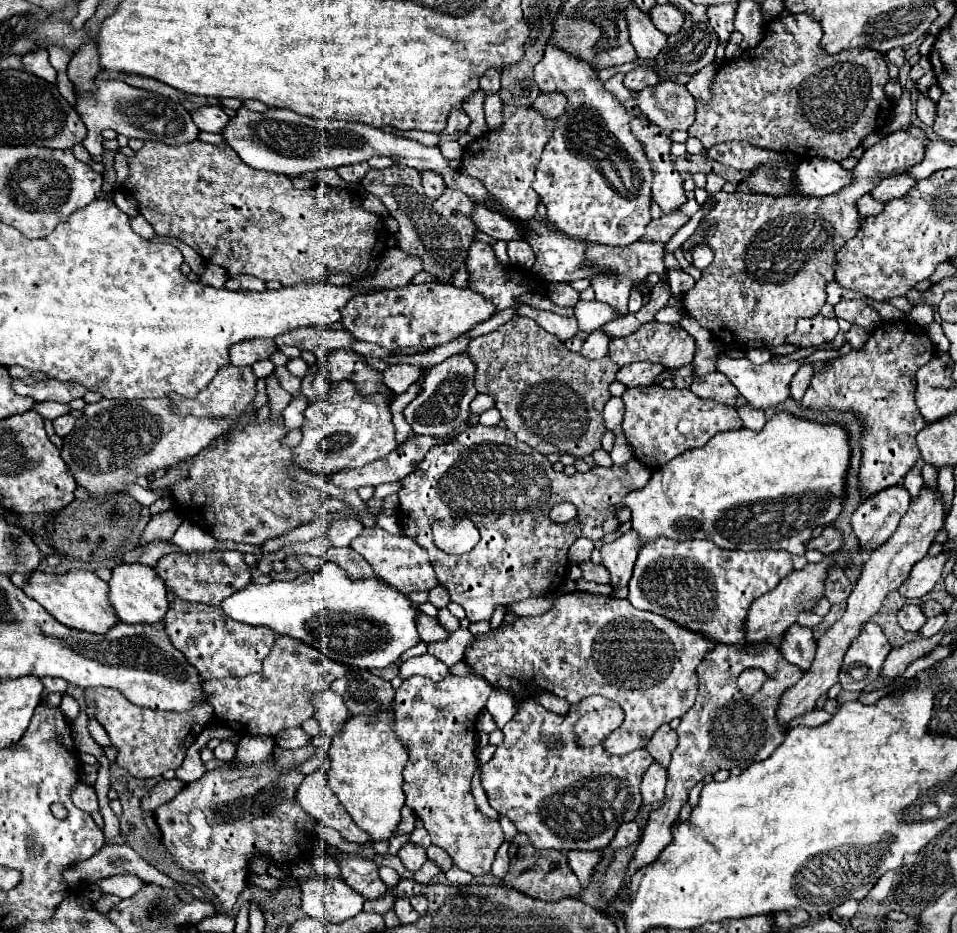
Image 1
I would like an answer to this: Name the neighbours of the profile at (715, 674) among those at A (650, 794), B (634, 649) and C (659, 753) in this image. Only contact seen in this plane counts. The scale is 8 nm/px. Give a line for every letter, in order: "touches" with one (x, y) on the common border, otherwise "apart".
A: touches (666, 784)
B: touches (697, 680)
C: touches (674, 748)

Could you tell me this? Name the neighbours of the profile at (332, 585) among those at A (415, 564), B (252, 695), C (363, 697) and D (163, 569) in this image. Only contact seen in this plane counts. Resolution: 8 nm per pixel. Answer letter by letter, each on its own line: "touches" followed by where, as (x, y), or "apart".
A: touches (391, 586)
B: touches (315, 648)
C: touches (360, 668)
D: touches (234, 592)

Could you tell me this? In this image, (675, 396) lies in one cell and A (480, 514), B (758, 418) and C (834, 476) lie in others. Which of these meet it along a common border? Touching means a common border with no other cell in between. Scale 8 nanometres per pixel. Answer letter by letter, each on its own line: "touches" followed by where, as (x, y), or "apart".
A: touches (644, 463)
B: touches (739, 417)
C: touches (697, 448)

